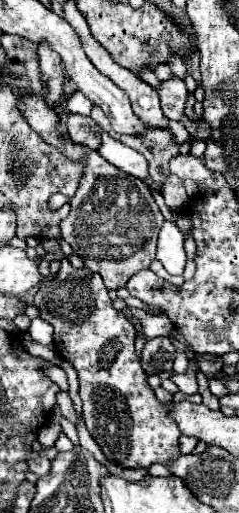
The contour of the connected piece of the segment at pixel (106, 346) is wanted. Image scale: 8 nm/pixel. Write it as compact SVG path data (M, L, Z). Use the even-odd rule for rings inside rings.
M66 265L56 279L46 279L34 297L40 317L54 327L58 353L72 363L80 381L82 417L94 441L108 461L126 469L148 469L154 463L170 463L180 457L180 429L170 411L160 403L142 373L134 351L136 327L114 309L110 293L96 273L90 279L66 279Z

